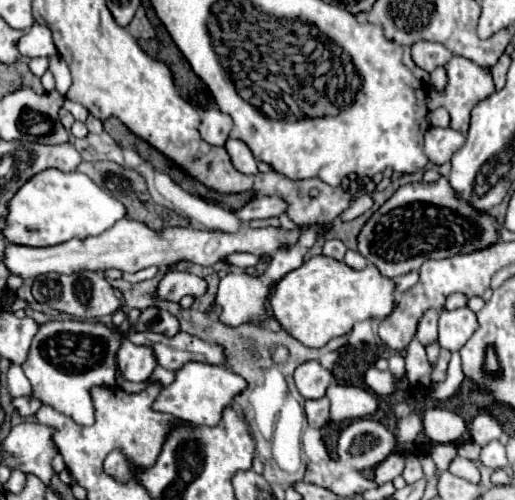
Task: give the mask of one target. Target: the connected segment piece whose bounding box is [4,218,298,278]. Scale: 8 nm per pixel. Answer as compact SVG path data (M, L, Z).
M118 220L112 228L102 232L100 236L90 238L72 238L68 242L62 242L58 246L50 248L22 248L22 246L6 246L6 258L4 264L10 268L12 274L18 274L22 278L34 278L48 272L58 274L74 274L82 270L96 270L104 272L110 268L118 268L122 272L138 272L148 266L170 266L178 260L190 260L202 266L212 266L218 260L224 260L232 252L250 252L262 258L272 256L282 244L294 244L298 238L298 232L286 232L282 228L242 228L236 234L218 234L198 228L168 228L166 232L152 232L144 224L132 222L132 220Z

